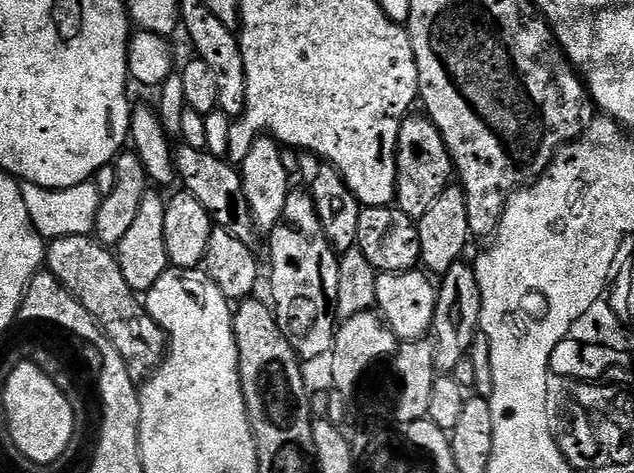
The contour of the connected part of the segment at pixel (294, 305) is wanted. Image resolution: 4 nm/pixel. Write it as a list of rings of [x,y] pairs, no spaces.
[[[290,191],[282,221],[275,225],[271,239],[269,299],[280,330],[303,361],[329,357],[336,331],[334,303],[340,256],[324,234],[309,191]]]

